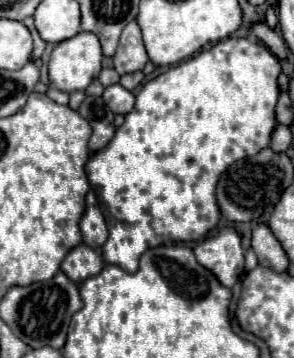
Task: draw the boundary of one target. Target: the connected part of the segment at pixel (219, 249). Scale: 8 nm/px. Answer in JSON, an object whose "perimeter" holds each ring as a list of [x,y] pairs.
{"perimeter":[[[223,228],[215,236],[201,240],[195,246],[195,256],[201,266],[211,270],[223,286],[233,286],[243,272],[241,238],[233,228]]]}

